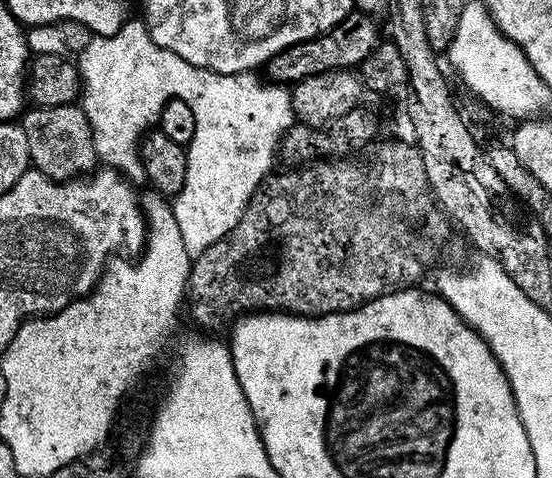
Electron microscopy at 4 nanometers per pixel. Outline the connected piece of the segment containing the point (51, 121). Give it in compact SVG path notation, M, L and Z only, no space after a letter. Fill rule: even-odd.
M75 103L56 107L32 106L22 112L21 124L29 143L30 166L42 175L65 183L96 170L99 154L95 148L95 134L82 106Z

